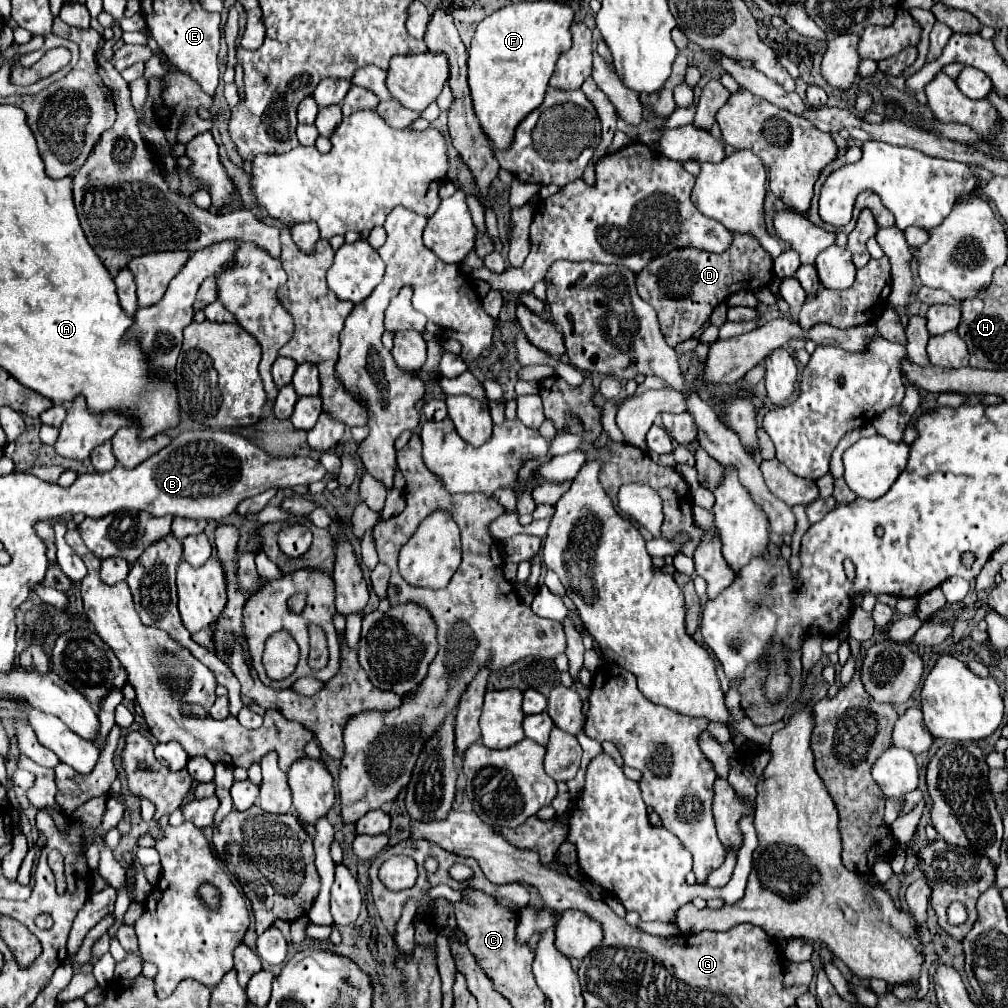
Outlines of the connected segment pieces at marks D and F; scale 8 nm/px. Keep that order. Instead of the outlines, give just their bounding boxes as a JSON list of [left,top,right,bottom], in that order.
[[636,233,774,347],[468,1,574,147]]

